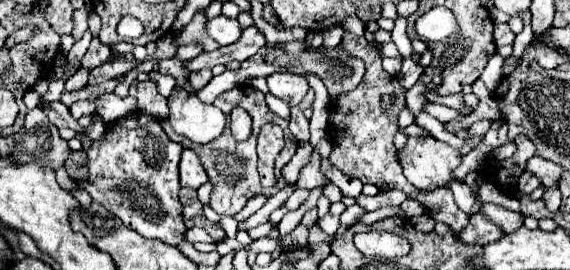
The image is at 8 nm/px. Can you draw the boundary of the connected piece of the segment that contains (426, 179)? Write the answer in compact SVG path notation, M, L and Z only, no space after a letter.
M431 136L407 138L405 148L397 150L397 156L405 178L419 190L429 188L431 184L449 186L453 180L451 172L461 164L457 148Z

